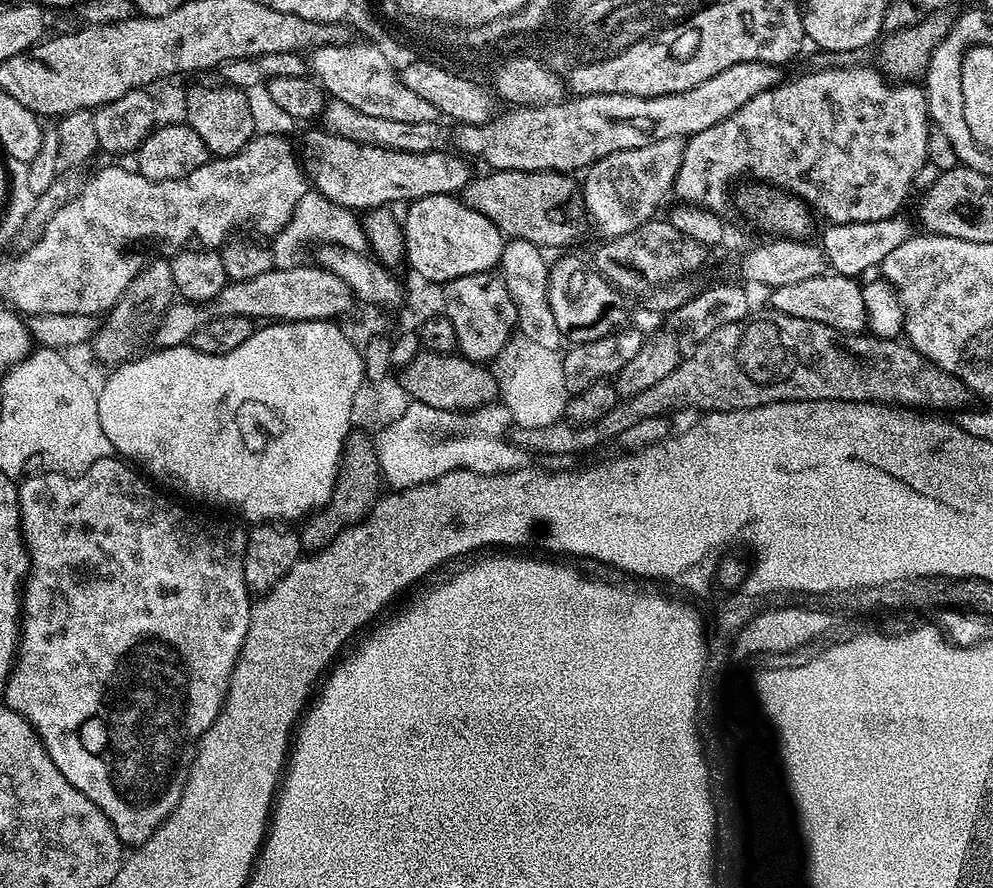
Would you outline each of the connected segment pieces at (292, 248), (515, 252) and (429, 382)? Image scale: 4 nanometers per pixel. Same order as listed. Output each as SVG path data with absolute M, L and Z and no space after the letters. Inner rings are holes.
M309 190L298 198L298 206L294 206L294 214L290 222L280 232L275 233L274 242L271 241L272 263L277 268L292 268L301 259L300 248L306 244L319 246L321 244L336 244L346 250L363 253L366 248L364 225L353 209L343 208L322 193Z
M511 237L504 243L498 268L506 282L510 298L514 301L517 329L521 337L543 347L558 350L561 347L562 337L554 319L554 312L549 306L548 269L550 266L544 256L543 249L537 247L536 244L526 242L525 239Z
M422 350L407 366L399 369L398 381L415 403L434 406L453 414L472 412L500 395L493 369L459 354Z

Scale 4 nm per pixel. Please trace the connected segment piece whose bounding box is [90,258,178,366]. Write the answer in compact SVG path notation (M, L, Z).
M164 258L149 260L148 265L134 277L130 286L126 286L116 305L103 317L102 323L97 327L96 335L90 341L93 354L102 363L108 364L107 366L119 366L124 361L133 359L145 347L144 341L147 338L149 340L154 325L162 313L174 303L177 296L169 261Z

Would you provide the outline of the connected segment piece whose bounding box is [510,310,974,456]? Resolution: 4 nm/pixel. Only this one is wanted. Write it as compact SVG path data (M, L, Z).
M765 310L761 316L749 314L744 320L738 322L730 322L730 326L718 326L718 330L714 330L710 335L703 337L699 341L700 344L688 357L686 355L679 361L676 369L662 382L652 386L642 393L634 394L628 399L621 399L614 407L597 420L594 424L581 424L573 426L568 422L559 422L550 426L542 426L541 428L521 428L517 427L514 434L511 433L510 439L512 443L517 444L519 448L532 452L545 452L548 456L568 456L571 452L588 452L591 448L596 448L599 444L604 444L607 440L615 441L617 436L622 434L624 430L634 426L636 422L643 419L658 418L659 416L667 417L671 408L676 408L681 404L684 408L700 408L701 413L706 412L733 412L734 410L742 410L743 408L760 408L763 404L773 404L774 402L806 402L807 400L845 400L846 402L866 402L867 404L886 404L889 406L899 406L904 410L936 410L932 408L941 408L941 413L956 414L961 410L967 409L973 403L974 394L963 384L958 378L954 378L950 374L946 374L936 364L932 364L925 359L920 352L915 352L907 343L901 342L899 339L882 340L879 336L871 334L853 334L851 332L839 332L830 326L822 326L822 322L810 322L806 318L790 318L790 314L782 314L781 312L773 312Z

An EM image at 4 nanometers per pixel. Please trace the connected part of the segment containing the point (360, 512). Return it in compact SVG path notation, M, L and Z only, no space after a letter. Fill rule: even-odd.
M354 426L348 432L343 446L343 458L340 460L340 470L330 502L307 517L299 527L301 549L311 554L326 547L342 529L365 519L381 492L382 477L375 439L369 431Z

